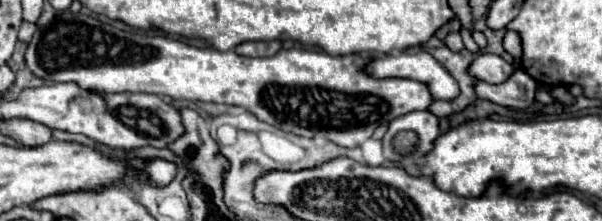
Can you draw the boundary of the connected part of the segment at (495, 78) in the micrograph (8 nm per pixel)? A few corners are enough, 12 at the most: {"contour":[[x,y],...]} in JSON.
{"contour":[[479,54],[469,72],[477,80],[503,84],[515,66],[501,56]]}

